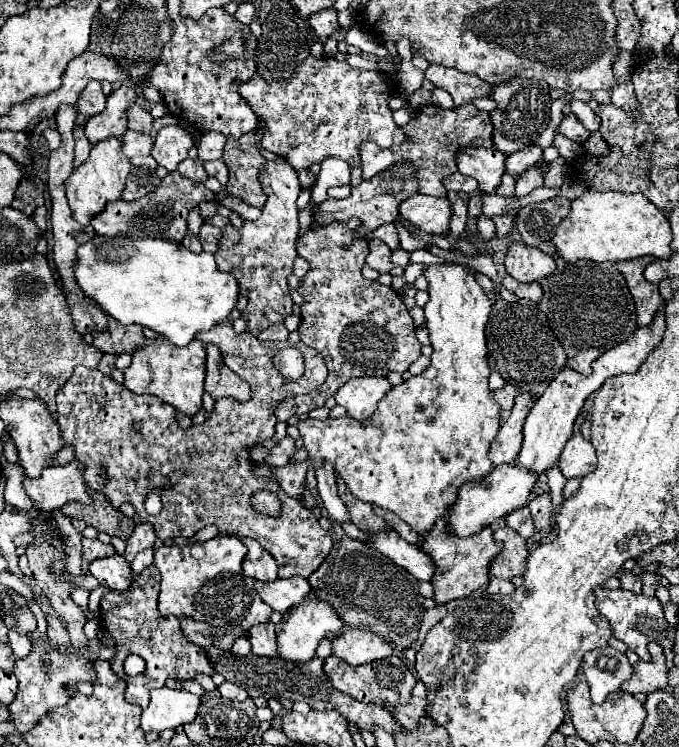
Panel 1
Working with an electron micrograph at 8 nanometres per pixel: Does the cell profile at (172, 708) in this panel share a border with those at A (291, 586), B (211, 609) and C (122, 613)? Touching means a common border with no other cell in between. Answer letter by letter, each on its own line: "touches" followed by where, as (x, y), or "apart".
A: apart
B: apart
C: touches (150, 695)

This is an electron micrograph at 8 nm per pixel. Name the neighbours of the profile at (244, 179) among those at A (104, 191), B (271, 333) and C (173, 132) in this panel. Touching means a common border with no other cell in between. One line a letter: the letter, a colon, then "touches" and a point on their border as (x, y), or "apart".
A: apart
B: apart
C: apart

